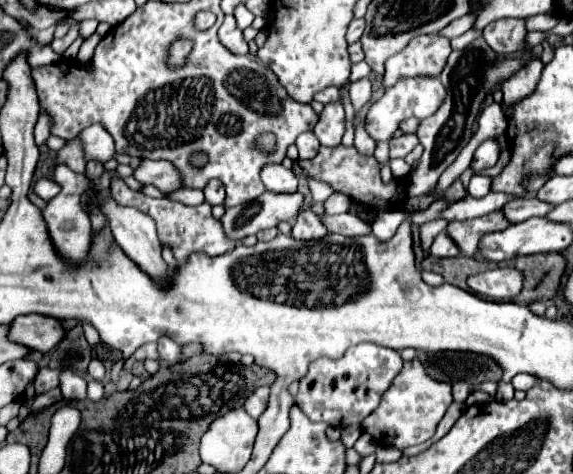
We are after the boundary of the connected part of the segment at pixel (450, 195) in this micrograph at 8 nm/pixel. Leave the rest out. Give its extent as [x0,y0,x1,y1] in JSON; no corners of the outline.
[443,179,467,201]

